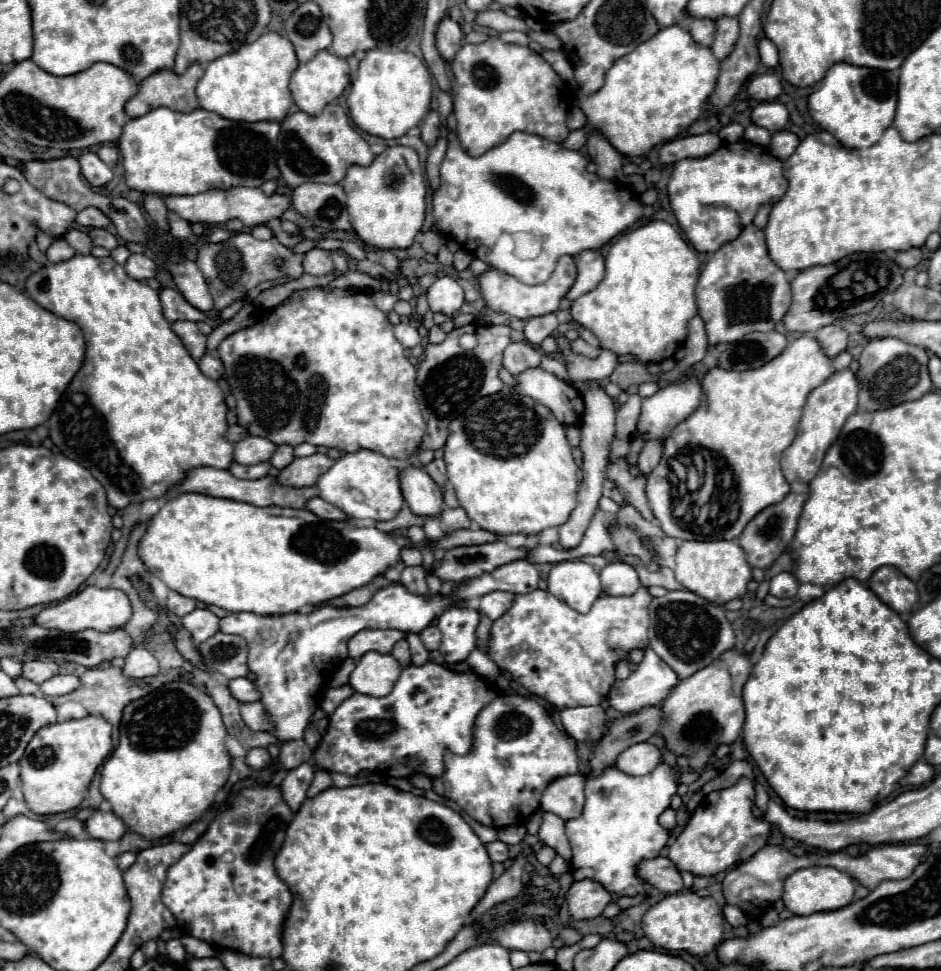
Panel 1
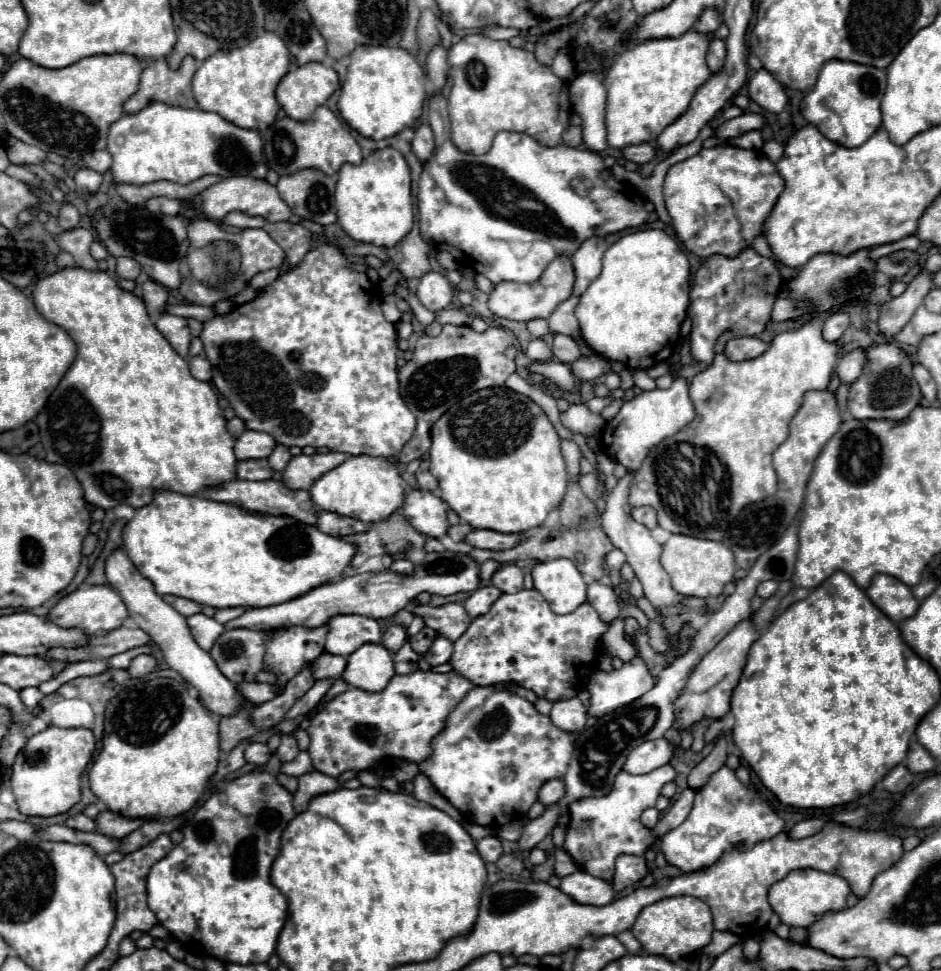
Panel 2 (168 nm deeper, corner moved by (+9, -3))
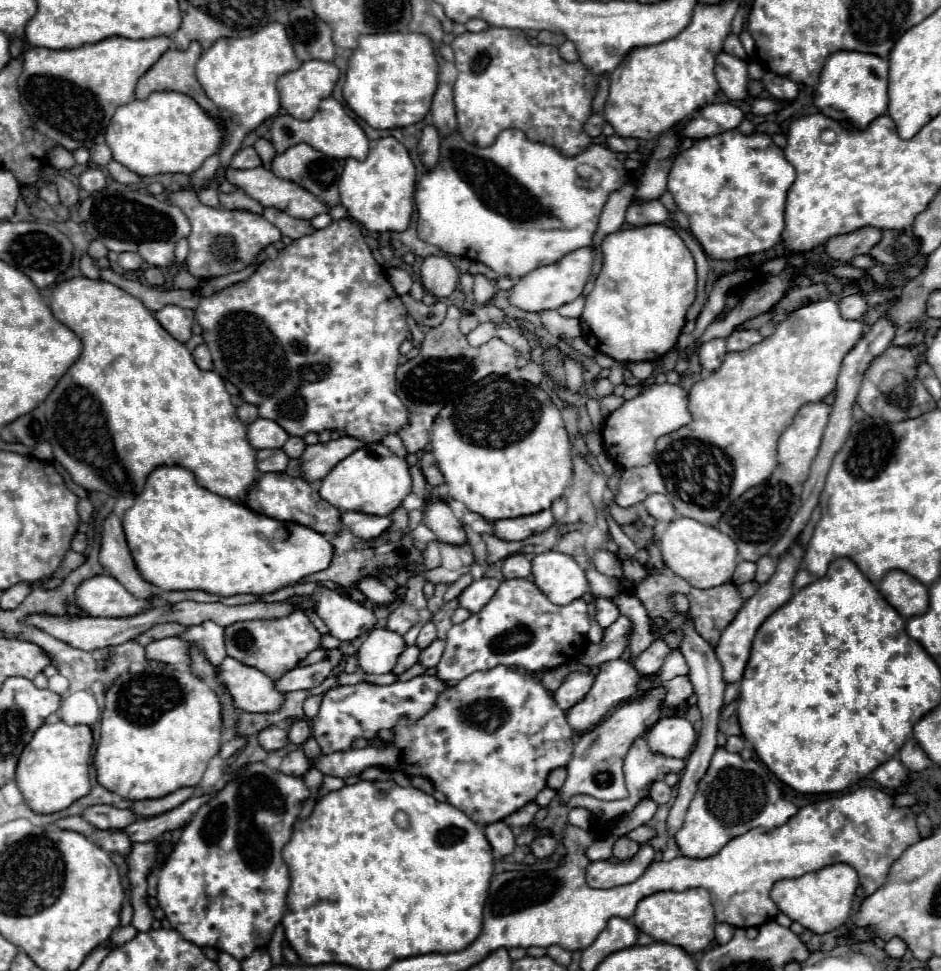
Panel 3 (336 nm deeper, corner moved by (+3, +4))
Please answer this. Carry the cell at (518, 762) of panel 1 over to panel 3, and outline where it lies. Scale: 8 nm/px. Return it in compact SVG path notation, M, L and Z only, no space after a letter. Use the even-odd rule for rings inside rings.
M504 665L464 677L460 683L440 693L430 713L416 723L400 721L392 731L394 743L390 743L386 749L368 745L364 749L350 749L346 753L318 755L312 759L312 765L324 775L342 779L360 775L368 767L388 767L400 769L408 775L428 777L434 787L448 797L450 805L462 809L474 823L490 825L522 809L526 803L532 803L538 791L546 787L548 773L552 769L566 767L574 751L574 729L568 725L566 713L558 709L552 695L524 669L510 669Z

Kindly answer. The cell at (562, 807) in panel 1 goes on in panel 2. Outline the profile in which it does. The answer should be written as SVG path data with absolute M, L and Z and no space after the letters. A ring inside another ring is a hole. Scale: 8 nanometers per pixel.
M548 780L548 784L544 784L544 788L540 788L538 800L544 806L550 806L550 804L556 804L562 796L564 796L564 782L562 780Z

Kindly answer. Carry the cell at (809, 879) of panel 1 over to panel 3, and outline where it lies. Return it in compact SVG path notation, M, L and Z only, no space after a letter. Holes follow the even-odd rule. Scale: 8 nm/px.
M836 863L796 879L780 879L772 887L770 897L778 905L778 909L786 913L792 921L798 921L800 925L804 925L814 933L826 933L826 931L838 929L848 921L856 887L858 887L856 871L850 865Z

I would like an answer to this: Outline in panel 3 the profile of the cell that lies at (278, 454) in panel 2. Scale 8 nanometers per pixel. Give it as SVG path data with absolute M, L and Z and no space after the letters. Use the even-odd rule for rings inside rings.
M288 437L288 441L286 441L284 447L282 447L282 451L284 451L290 459L298 459L304 449L306 449L306 443L302 441L302 437Z

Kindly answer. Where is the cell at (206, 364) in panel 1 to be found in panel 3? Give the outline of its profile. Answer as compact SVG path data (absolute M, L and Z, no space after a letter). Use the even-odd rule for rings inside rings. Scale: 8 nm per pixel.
M202 343L202 345L198 345L196 349L194 349L194 359L196 359L196 365L200 367L200 369L204 369L204 371L212 371L214 369L214 365L212 365L212 357L210 357L210 351L208 351L208 347Z

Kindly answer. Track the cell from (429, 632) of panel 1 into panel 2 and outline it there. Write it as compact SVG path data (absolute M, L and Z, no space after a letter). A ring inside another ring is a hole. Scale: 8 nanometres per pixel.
M424 626L416 636L412 636L412 638L410 638L412 650L414 650L414 652L418 652L418 654L424 654L424 652L430 648L430 644L432 644L434 636L436 636L436 632L434 632L432 628L426 628L426 626Z

